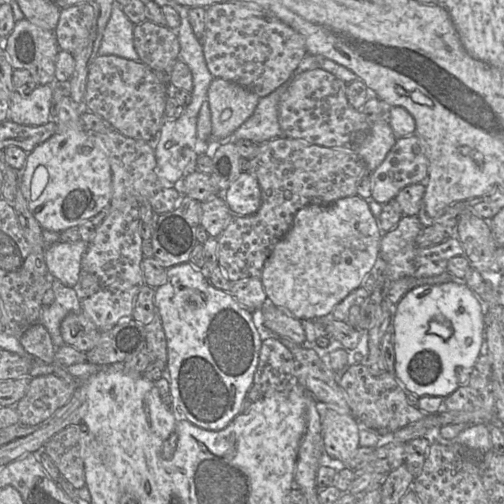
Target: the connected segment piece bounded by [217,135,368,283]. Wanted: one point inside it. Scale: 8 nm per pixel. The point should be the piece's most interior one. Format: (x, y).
(291, 173)

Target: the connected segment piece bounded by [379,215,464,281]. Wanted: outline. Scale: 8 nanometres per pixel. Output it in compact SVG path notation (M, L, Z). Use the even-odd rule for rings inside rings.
M403 215L394 227L383 233L379 257L386 264L386 276L389 280L396 281L406 276L419 278L440 275L446 271L446 265L450 258L463 255L463 248L456 237L449 237L432 247L418 247L415 241L416 237L427 223L433 222L420 219L418 216Z

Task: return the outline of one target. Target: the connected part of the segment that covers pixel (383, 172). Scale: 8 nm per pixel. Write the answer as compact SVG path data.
M416 134L397 138L383 162L371 172L371 196L384 205L399 191L428 177L428 159Z

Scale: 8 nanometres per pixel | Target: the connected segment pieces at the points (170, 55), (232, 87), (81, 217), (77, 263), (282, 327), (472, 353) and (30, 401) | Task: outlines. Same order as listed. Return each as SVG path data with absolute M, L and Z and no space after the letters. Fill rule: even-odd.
M145 20L134 26L133 40L140 61L157 74L170 72L179 58L177 34L167 26Z
M214 78L207 94L212 138L221 140L231 135L253 114L259 100L258 95L239 84Z
M63 97L54 107L52 120L57 124L56 133L29 152L24 168L17 170L18 186L20 183L29 210L43 229L60 233L81 225L110 206L113 190L108 152L102 140L96 135L100 132L89 132L84 129L80 120L83 111L88 111L85 109L85 97L83 105L77 104L71 97Z
M79 239L76 242L58 241L47 245L45 259L50 273L65 286L74 288L80 278L83 257L88 243Z
M268 298L263 306L252 314L258 329L266 329L278 336L289 338L296 344L303 344L306 341L302 322L289 316L289 310L278 308Z
M450 281L413 288L397 304L393 319L395 377L401 380L406 389L417 397L439 396L445 399L468 381L483 344L483 330L482 302L465 283ZM437 315L443 315L450 322L452 335L448 339L429 332L429 322Z
M54 374L31 378L25 396L15 405L19 423L43 423L70 401L80 383L81 380L66 380Z

